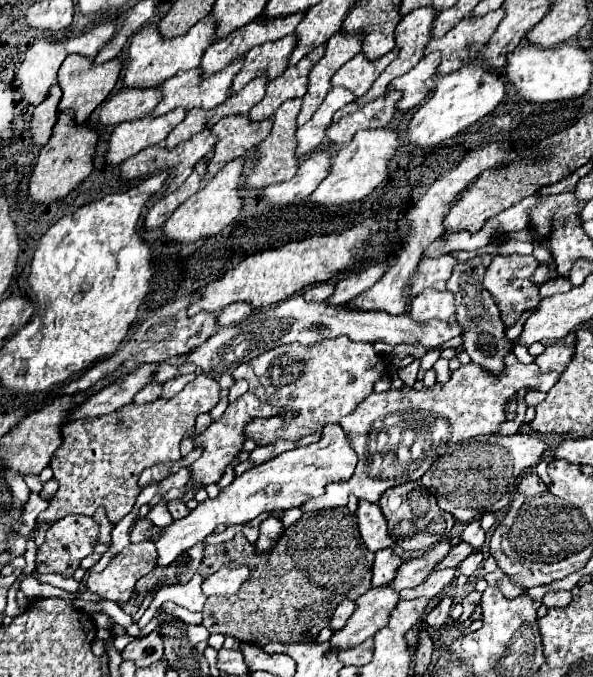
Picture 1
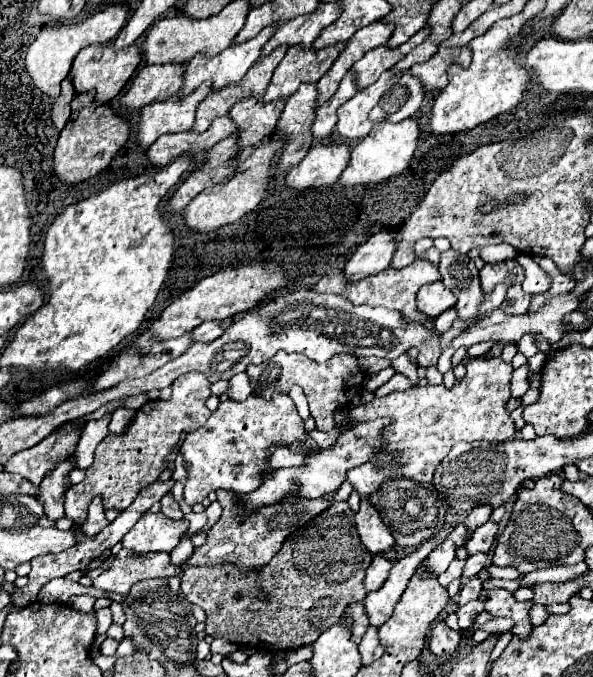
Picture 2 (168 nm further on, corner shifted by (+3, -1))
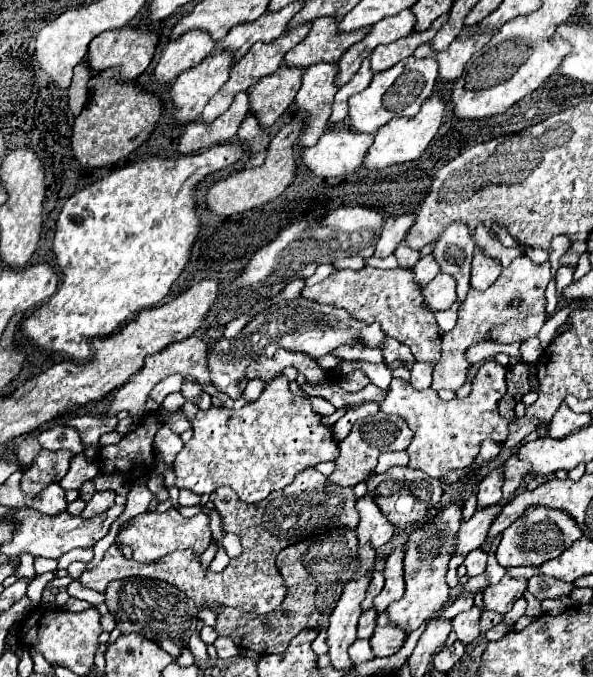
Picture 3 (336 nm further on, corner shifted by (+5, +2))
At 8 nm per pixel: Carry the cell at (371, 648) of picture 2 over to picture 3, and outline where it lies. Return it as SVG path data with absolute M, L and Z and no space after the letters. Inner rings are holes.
M381 613L377 619L375 633L369 641L371 641L371 649L377 657L389 657L389 655L395 655L403 647L405 639L407 639L407 633L401 627L393 625L389 621L387 613Z

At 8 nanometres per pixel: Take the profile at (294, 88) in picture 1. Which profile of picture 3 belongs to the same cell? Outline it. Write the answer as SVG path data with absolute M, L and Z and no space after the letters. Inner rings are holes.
M333 17L315 19L309 35L291 51L287 51L283 63L289 67L303 67L303 69L321 61L335 63L353 43L359 43L369 31L371 27L355 31L339 31L337 19Z

